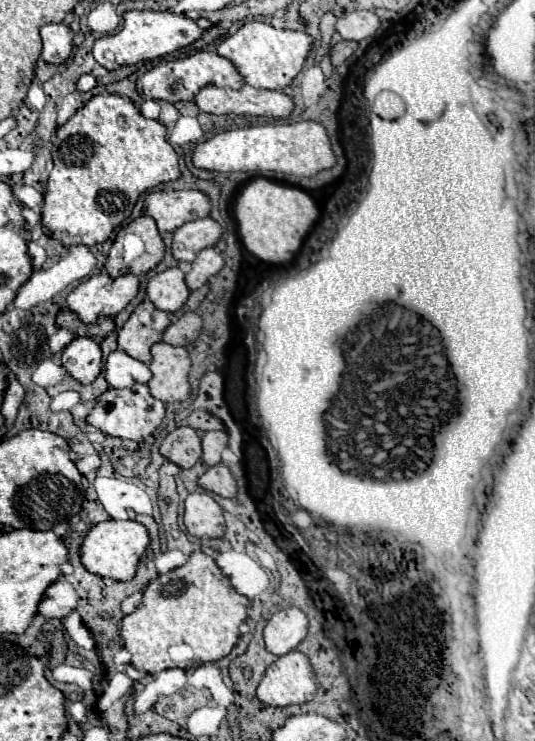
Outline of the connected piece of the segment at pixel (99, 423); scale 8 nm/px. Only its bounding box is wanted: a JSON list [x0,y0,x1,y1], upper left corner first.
[87,383,165,441]

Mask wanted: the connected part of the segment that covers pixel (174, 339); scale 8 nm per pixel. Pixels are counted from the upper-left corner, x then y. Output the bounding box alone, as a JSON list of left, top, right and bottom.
[163,313,201,347]

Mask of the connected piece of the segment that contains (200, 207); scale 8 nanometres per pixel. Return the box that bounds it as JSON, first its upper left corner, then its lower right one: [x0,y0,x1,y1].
[145,191,211,233]

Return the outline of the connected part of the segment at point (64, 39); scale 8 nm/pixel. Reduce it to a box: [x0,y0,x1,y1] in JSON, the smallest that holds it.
[41,23,73,63]

